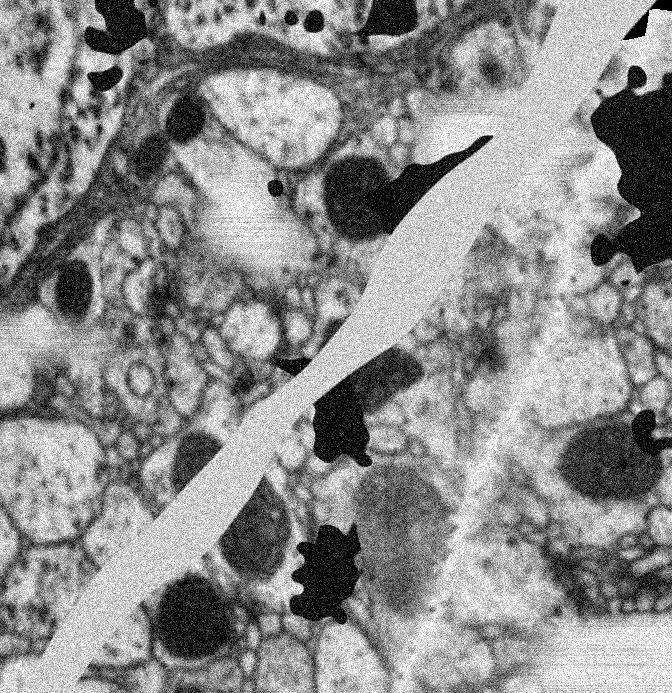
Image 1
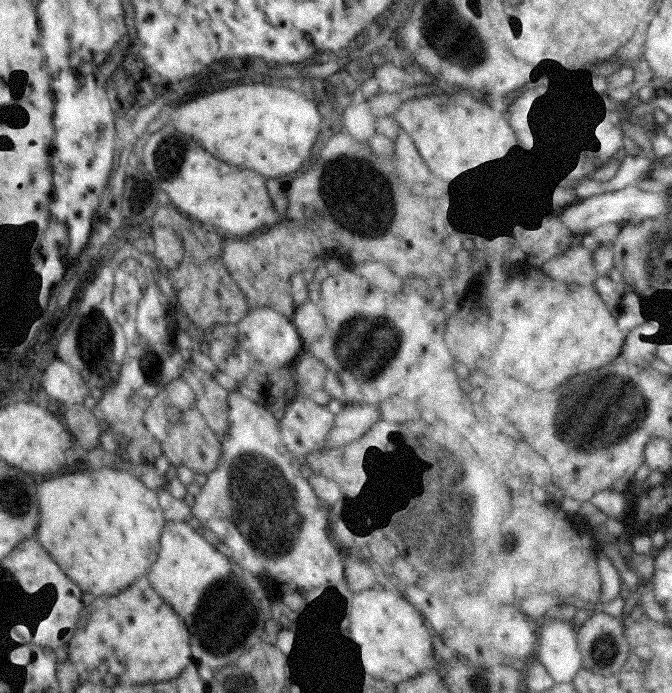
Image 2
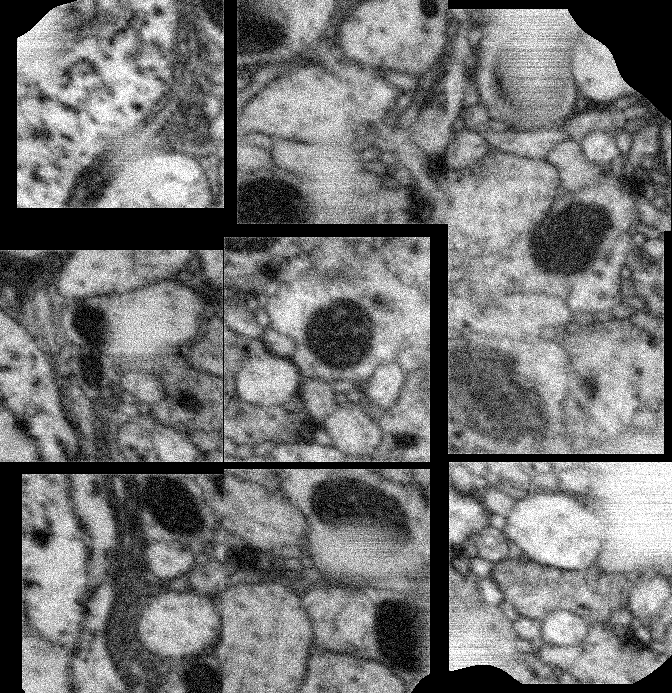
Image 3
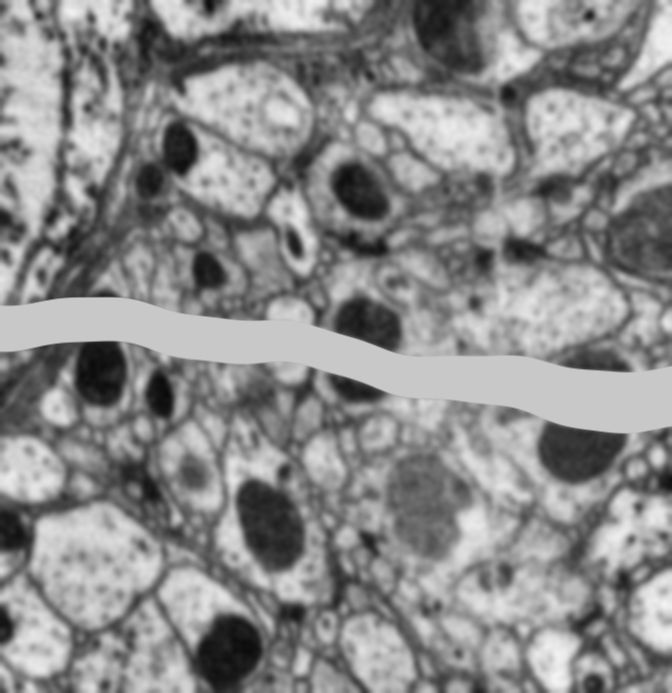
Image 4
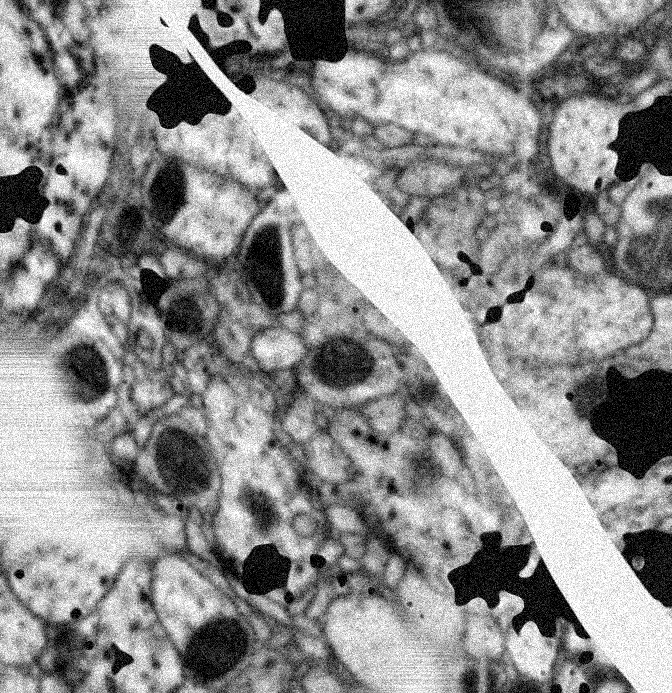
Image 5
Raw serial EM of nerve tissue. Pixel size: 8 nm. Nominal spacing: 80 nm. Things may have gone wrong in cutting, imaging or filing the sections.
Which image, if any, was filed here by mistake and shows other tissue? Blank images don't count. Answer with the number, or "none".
none

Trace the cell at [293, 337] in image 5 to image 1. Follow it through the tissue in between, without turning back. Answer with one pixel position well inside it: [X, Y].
[253, 330]

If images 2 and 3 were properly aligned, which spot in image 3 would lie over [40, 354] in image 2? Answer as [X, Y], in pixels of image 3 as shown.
[133, 550]

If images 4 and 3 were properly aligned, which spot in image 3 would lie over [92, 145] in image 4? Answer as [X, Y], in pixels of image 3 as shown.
[29, 378]

